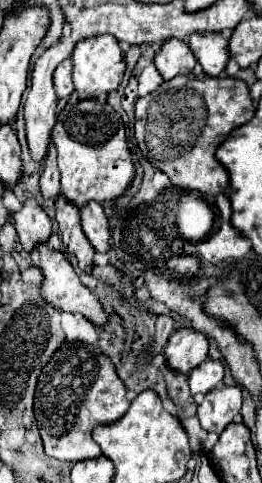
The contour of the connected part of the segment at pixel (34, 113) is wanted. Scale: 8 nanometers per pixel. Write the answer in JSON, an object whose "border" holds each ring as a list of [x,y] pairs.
{"border":[[[63,37],[57,45],[49,47],[47,51],[43,51],[43,55],[35,61],[35,67],[33,67],[33,73],[31,73],[31,91],[25,99],[25,125],[27,125],[27,143],[29,143],[29,151],[31,151],[31,157],[33,161],[37,163],[43,163],[43,159],[47,157],[47,149],[49,149],[49,143],[51,143],[51,129],[55,125],[55,119],[57,119],[57,95],[55,95],[55,87],[53,87],[53,71],[57,69],[57,65],[71,57],[71,51],[73,51],[73,41],[71,37]]]}

